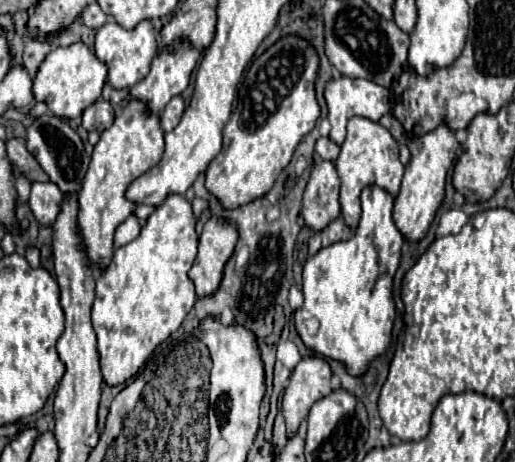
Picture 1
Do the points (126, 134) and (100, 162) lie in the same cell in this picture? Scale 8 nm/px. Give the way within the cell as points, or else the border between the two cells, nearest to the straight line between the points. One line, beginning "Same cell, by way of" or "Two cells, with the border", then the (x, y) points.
Same cell, by way of (116, 150)

